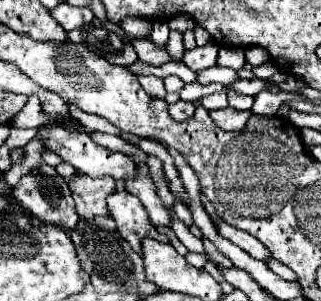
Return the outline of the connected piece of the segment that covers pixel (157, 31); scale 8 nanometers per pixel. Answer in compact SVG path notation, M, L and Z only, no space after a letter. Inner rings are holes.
M156 20L153 22L150 39L158 46L165 46L169 38L170 29L164 21Z

